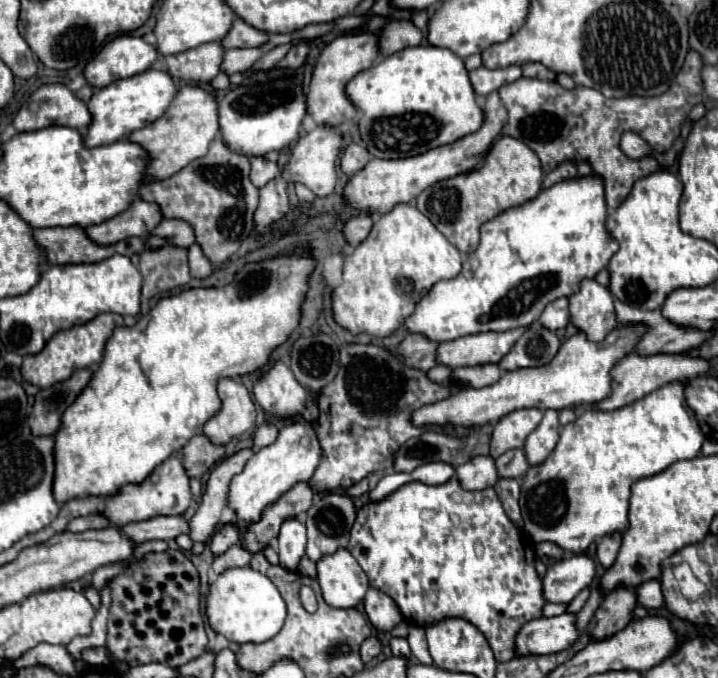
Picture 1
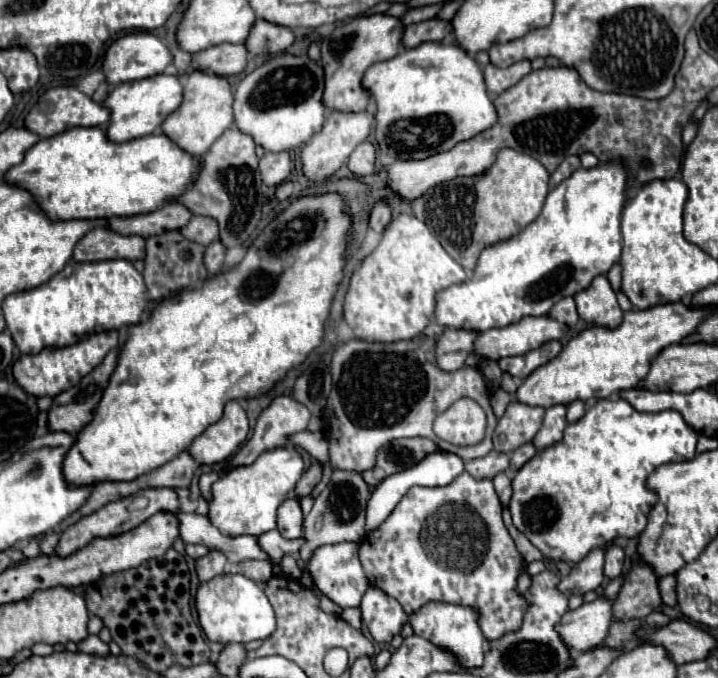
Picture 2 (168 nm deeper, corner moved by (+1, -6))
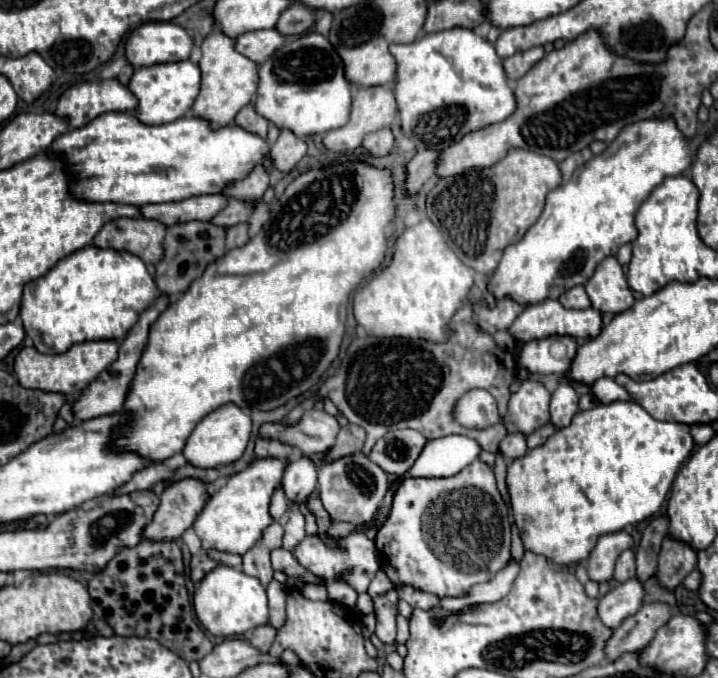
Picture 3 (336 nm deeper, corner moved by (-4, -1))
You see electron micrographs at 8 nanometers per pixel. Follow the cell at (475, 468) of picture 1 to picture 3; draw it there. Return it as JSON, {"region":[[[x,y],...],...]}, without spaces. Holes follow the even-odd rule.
{"region":[[[516,433],[516,435],[506,435],[498,447],[498,451],[502,453],[504,459],[514,461],[518,457],[522,457],[526,453],[526,437]]]}

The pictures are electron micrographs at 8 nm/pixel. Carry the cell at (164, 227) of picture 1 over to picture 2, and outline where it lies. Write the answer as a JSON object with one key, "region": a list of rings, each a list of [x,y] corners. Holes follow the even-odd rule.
{"region":[[[193,216],[189,224],[181,228],[181,234],[185,234],[185,238],[193,242],[209,246],[219,238],[219,224],[215,218],[209,218],[209,216]]]}

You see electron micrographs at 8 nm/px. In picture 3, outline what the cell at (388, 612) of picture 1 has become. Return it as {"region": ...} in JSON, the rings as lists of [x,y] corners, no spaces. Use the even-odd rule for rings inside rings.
{"region":[[[396,589],[372,597],[374,615],[376,615],[376,635],[382,643],[394,643],[396,639],[396,617],[400,613],[398,599],[400,597]]]}

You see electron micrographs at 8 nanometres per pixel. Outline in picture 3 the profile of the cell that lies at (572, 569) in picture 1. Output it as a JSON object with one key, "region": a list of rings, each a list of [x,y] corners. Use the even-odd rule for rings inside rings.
{"region":[[[624,531],[602,535],[588,557],[588,563],[586,563],[588,577],[596,583],[610,581],[616,557],[630,547],[632,547],[632,537]]]}

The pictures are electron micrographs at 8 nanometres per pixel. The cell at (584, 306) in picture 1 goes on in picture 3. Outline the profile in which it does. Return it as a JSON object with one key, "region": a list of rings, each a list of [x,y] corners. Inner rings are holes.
{"region":[[[606,257],[584,285],[592,307],[602,313],[622,313],[634,299],[616,257]]]}

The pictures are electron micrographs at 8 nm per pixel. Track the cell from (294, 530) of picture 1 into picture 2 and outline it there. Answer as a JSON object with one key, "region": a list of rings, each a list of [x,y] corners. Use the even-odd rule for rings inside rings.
{"region":[[[291,494],[277,508],[277,528],[285,538],[293,540],[293,538],[299,538],[303,534],[301,526],[303,526],[301,504],[299,504],[299,498],[295,498]]]}

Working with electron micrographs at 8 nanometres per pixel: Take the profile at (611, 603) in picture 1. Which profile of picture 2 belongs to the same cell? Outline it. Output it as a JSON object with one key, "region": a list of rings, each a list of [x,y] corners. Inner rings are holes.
{"region":[[[649,564],[633,566],[627,576],[625,584],[615,598],[615,620],[629,620],[629,618],[645,618],[653,610],[661,606],[659,594],[659,576]]]}

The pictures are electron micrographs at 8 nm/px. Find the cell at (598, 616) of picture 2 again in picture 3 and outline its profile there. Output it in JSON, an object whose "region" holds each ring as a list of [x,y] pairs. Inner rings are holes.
{"region":[[[630,579],[624,583],[618,583],[614,589],[610,589],[606,595],[598,599],[598,617],[608,629],[618,629],[618,625],[626,619],[632,617],[642,605],[642,585],[638,579]]]}

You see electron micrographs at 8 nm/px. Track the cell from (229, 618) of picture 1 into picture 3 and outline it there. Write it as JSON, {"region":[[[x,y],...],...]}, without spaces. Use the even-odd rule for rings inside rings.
{"region":[[[218,565],[200,581],[200,587],[194,592],[192,604],[198,622],[206,627],[208,633],[216,637],[244,635],[246,631],[252,631],[260,625],[268,625],[270,619],[266,589],[262,587],[262,583],[256,577],[250,577],[240,569],[228,565]]]}

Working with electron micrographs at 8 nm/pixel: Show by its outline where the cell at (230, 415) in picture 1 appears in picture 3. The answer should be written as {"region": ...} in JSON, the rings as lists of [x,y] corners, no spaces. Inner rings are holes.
{"region":[[[230,403],[230,405],[222,405],[216,411],[212,411],[210,415],[206,415],[196,429],[192,431],[192,435],[186,441],[184,447],[184,457],[188,459],[188,463],[196,465],[196,467],[218,467],[218,465],[226,465],[226,463],[234,463],[236,459],[242,457],[248,439],[250,439],[250,431],[252,431],[252,421],[250,415],[246,415],[238,405]]]}

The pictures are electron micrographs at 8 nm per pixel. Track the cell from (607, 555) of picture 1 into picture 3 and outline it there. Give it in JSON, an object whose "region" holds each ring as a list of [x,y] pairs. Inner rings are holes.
{"region":[[[626,549],[624,553],[620,553],[616,567],[614,567],[614,579],[616,581],[628,581],[630,577],[634,577],[636,573],[636,565],[634,565],[634,551]]]}

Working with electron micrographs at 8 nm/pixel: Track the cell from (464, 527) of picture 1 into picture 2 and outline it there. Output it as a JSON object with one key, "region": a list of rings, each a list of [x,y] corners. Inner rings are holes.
{"region":[[[469,472],[443,488],[411,488],[389,518],[361,540],[361,564],[369,582],[397,598],[407,614],[431,600],[477,608],[487,640],[517,630],[527,606],[525,598],[515,592],[523,558],[501,520],[501,508],[493,482],[477,480]],[[449,502],[451,518],[445,522],[443,512],[443,522],[435,530],[433,518]]]}

